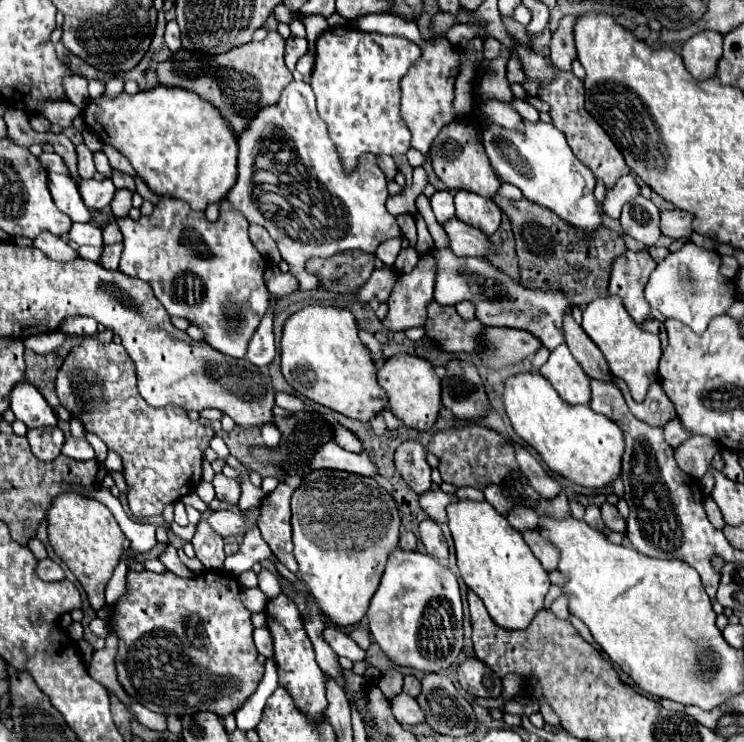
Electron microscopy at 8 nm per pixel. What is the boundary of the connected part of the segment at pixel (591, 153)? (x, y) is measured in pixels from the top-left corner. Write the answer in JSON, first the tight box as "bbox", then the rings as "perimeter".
{"bbox":[540,69,630,187],"perimeter":[[[556,69],[556,77],[550,85],[540,89],[540,99],[550,103],[550,117],[552,123],[566,135],[566,141],[574,155],[592,169],[594,177],[604,181],[606,187],[612,187],[618,177],[628,175],[630,169],[624,163],[622,153],[614,147],[614,141],[606,135],[606,131],[596,123],[596,119],[584,109],[584,85],[572,71]]]}

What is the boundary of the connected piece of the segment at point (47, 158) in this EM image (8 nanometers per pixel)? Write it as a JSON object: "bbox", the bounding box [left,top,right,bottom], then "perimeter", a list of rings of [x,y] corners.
{"bbox":[40,153,70,175],"perimeter":[[[42,153],[42,155],[40,155],[40,161],[42,161],[42,165],[44,165],[48,171],[56,171],[56,173],[70,175],[68,167],[64,165],[64,161],[60,159],[58,153]]]}

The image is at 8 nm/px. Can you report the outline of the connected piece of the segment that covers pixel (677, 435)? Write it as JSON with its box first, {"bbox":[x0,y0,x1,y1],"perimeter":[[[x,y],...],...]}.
{"bbox":[664,419,688,447],"perimeter":[[[678,419],[664,425],[664,439],[670,443],[670,447],[678,447],[686,437],[688,437],[688,433],[682,429]]]}

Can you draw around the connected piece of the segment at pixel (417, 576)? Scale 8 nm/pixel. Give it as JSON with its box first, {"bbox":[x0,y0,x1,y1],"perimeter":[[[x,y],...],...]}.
{"bbox":[368,549,464,673],"perimeter":[[[394,549],[388,557],[380,587],[370,601],[368,623],[374,641],[394,665],[424,673],[448,669],[458,661],[464,647],[458,581],[434,557]]]}

